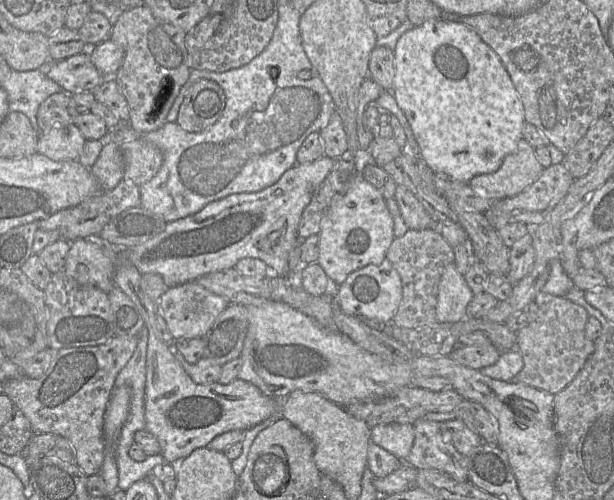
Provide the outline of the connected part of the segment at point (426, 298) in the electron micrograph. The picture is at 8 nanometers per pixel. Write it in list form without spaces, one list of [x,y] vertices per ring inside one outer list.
[[[409,229],[403,236],[393,240],[386,258],[390,260],[402,282],[402,300],[392,324],[400,328],[415,329],[437,323],[438,287],[445,267],[455,260],[452,247],[440,233],[432,229]]]

